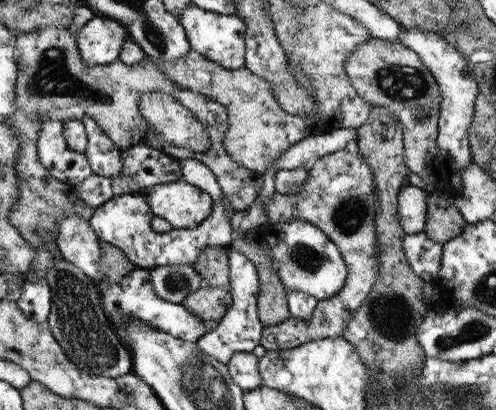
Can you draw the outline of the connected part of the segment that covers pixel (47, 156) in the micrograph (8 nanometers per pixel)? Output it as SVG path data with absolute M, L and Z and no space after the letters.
M47 119L41 123L41 126L40 133L38 133L39 158L52 177L75 188L79 183L82 183L82 181L93 174L86 154L72 151L66 146L63 122Z

